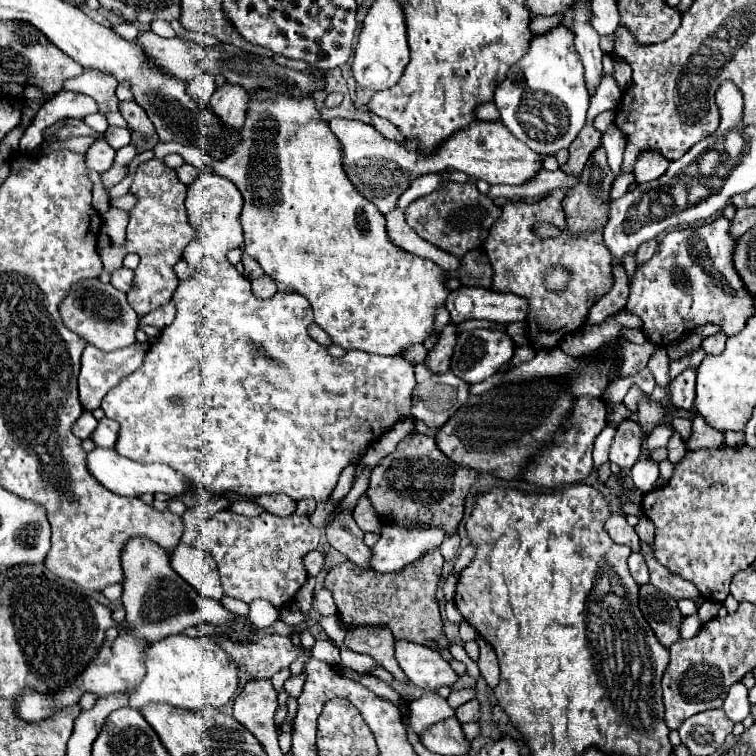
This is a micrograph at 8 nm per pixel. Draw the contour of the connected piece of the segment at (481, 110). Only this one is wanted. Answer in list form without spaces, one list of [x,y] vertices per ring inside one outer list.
[[[485,102],[485,104],[479,104],[475,108],[475,118],[477,120],[499,120],[499,112],[495,112],[495,104],[493,102]]]

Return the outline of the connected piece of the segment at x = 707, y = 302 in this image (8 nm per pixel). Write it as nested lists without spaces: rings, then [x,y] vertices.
[[[719,216],[711,224],[665,234],[653,258],[645,264],[637,264],[629,284],[631,296],[627,310],[643,320],[643,332],[653,344],[669,346],[683,334],[707,322],[721,324],[721,332],[733,336],[755,314],[755,296],[745,292],[745,286],[731,264],[735,240],[737,238],[729,236],[729,220]]]

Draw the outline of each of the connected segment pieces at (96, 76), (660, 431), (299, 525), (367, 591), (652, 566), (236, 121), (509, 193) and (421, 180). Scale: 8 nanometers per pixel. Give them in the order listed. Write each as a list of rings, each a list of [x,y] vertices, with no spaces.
[[[85,70],[81,76],[65,80],[63,92],[81,92],[97,100],[101,112],[115,112],[117,110],[117,96],[115,96],[117,80],[115,76],[99,70]]]
[[[661,424],[661,426],[653,428],[651,432],[647,432],[647,436],[645,436],[645,440],[643,440],[641,458],[645,458],[647,452],[653,452],[653,450],[657,450],[657,448],[661,448],[661,446],[667,446],[671,434],[673,434],[671,426],[665,426],[665,424]]]
[[[231,510],[217,512],[199,526],[199,536],[195,546],[213,554],[225,596],[243,600],[251,604],[255,598],[265,598],[283,608],[291,602],[297,590],[305,584],[307,572],[303,566],[305,554],[316,550],[319,543],[319,530],[307,516],[291,514],[287,518],[263,512],[255,518],[239,516]]]
[[[439,548],[425,552],[419,560],[411,562],[399,572],[379,574],[367,568],[357,568],[357,564],[343,562],[329,570],[325,576],[325,586],[333,592],[337,604],[337,616],[347,626],[367,626],[367,624],[383,624],[389,626],[397,640],[421,642],[437,640],[441,648],[447,648],[449,640],[443,634],[443,624],[439,616],[439,606],[435,600],[435,592],[441,580],[443,556]]]
[[[643,540],[639,542],[639,546],[641,546],[639,552],[643,554],[643,558],[645,558],[647,566],[649,566],[649,576],[651,576],[651,584],[653,586],[657,586],[659,590],[671,594],[673,598],[689,598],[689,600],[695,600],[697,596],[701,596],[699,590],[691,582],[683,580],[681,576],[669,572],[663,564],[659,564],[655,560],[653,552],[647,548],[647,544]]]
[[[225,84],[217,88],[211,98],[211,112],[219,118],[225,128],[239,130],[245,120],[247,108],[247,90],[235,84]]]
[[[541,170],[537,172],[529,182],[519,184],[519,186],[491,186],[491,198],[533,198],[539,196],[543,192],[551,192],[555,188],[573,188],[577,184],[579,178],[567,176],[561,170],[549,172],[549,170]]]
[[[442,173],[423,174],[423,176],[415,178],[415,180],[409,184],[409,188],[399,196],[399,208],[405,210],[407,204],[411,204],[413,200],[417,200],[417,198],[429,194],[431,190],[435,190],[444,178],[441,174]]]

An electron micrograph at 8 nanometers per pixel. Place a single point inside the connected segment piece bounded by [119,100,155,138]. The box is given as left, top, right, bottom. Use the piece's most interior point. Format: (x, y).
(135, 115)

